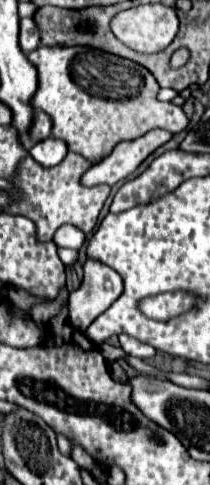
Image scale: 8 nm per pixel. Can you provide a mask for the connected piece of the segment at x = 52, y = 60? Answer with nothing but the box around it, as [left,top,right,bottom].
[27,46,189,164]

